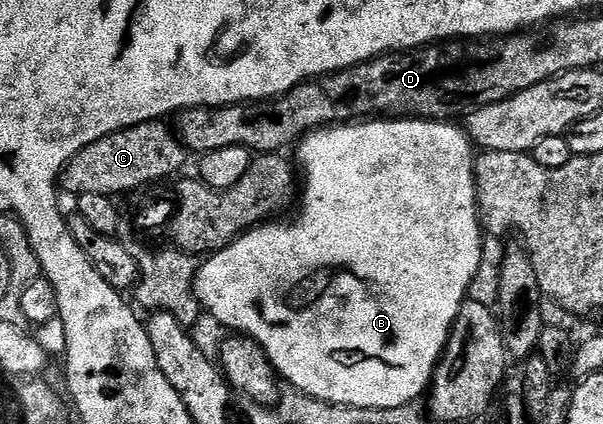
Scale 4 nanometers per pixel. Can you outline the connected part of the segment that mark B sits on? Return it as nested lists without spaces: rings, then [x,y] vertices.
[[[364,118],[308,132],[297,144],[303,205],[295,220],[288,224],[263,222],[238,236],[228,248],[210,253],[204,259],[207,261],[198,265],[193,287],[205,312],[217,318],[232,333],[242,334],[248,340],[259,343],[272,368],[284,381],[287,379],[297,391],[303,392],[304,397],[345,406],[391,408],[419,400],[428,391],[435,367],[443,357],[443,347],[451,337],[451,327],[464,300],[468,299],[470,284],[481,264],[485,235],[479,223],[479,204],[475,201],[476,153],[466,131],[451,124],[454,123],[410,118]]]

